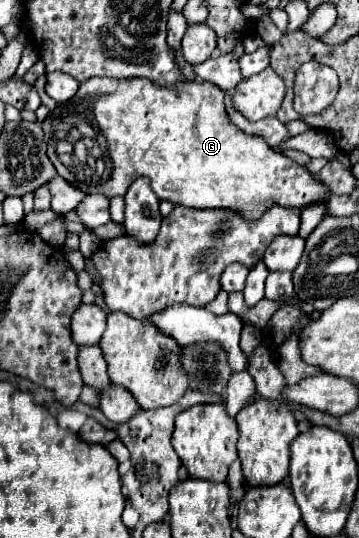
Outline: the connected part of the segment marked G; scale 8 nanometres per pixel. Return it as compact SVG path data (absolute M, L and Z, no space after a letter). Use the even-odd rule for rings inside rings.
M89 78L83 82L81 92L93 98L91 112L95 120L115 120L115 126L111 128L99 126L107 138L111 164L99 164L97 172L89 168L91 162L85 162L85 166L73 164L73 144L81 140L81 134L71 124L73 110L69 104L61 104L51 114L47 114L43 120L43 132L47 142L47 156L57 174L67 182L73 182L73 186L81 188L85 194L105 194L111 200L115 196L123 196L137 176L145 176L151 180L153 192L159 196L159 200L169 200L189 208L233 208L239 210L245 218L259 218L261 212L275 202L289 208L303 208L311 202L327 200L331 196L329 190L319 180L315 180L311 172L303 168L301 174L301 166L297 162L287 158L283 152L273 152L273 148L269 148L261 136L249 136L241 132L229 120L229 114L225 114L225 92L211 82L187 80L165 88L153 84L147 78Z

